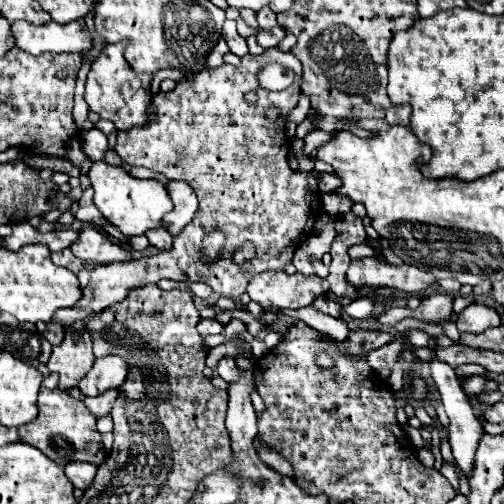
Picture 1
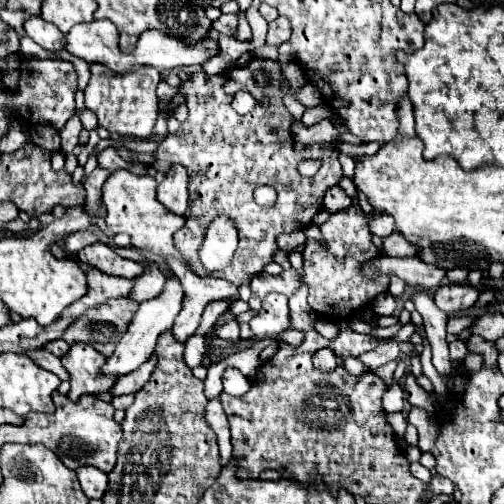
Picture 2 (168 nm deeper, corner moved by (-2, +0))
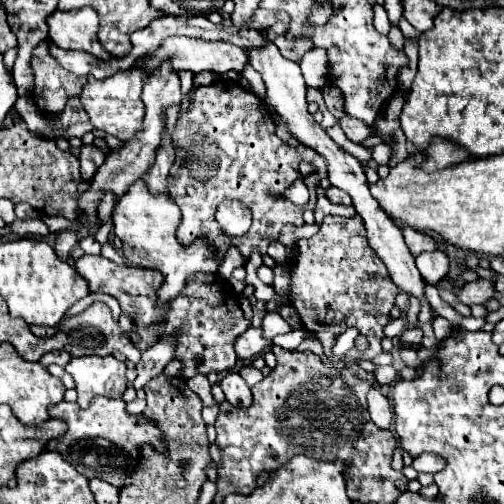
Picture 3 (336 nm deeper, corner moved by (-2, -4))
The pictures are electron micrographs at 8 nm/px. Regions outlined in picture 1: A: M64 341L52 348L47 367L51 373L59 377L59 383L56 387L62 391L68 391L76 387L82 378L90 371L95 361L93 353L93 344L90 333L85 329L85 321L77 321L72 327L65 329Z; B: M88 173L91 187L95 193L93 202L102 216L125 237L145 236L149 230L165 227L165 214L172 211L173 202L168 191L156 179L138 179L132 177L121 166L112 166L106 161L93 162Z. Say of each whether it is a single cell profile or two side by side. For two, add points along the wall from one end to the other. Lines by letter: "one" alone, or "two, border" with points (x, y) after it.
A: one
B: one

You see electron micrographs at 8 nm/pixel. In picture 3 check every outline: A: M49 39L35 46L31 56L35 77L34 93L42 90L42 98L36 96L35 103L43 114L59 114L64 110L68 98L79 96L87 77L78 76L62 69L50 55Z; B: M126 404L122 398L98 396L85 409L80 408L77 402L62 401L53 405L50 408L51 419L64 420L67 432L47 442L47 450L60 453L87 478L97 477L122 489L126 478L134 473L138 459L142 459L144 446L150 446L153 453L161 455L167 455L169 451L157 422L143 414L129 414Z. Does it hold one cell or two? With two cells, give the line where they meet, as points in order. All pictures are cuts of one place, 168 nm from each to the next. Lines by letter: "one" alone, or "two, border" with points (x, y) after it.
A: one
B: one

